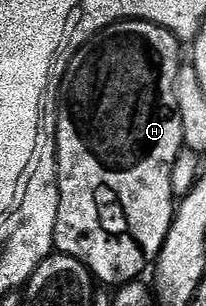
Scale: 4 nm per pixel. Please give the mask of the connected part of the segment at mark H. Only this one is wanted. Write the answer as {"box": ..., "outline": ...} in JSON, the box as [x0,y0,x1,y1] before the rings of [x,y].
{"box":[54,20,185,288],"outline":[[[124,20],[114,22],[104,28],[100,34],[90,38],[77,53],[71,57],[71,63],[62,71],[61,81],[57,86],[57,121],[55,124],[55,160],[57,163],[57,181],[59,184],[59,207],[57,208],[57,224],[55,225],[54,249],[60,254],[75,258],[89,271],[96,283],[107,288],[120,288],[129,282],[142,279],[143,273],[156,261],[166,234],[174,220],[177,199],[173,192],[173,164],[177,156],[185,149],[181,132],[181,112],[177,108],[177,76],[181,59],[179,59],[181,43],[165,28],[152,22],[136,22]]]}

